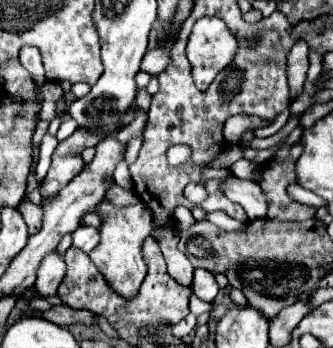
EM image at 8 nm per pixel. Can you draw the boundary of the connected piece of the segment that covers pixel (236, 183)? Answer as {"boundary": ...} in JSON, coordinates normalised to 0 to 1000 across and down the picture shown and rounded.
{"boundary":[[[682,511],[670,523],[670,557],[706,580],[724,586],[748,621],[748,632],[772,632],[772,626],[796,626],[802,615],[802,580],[796,580],[796,557],[778,540],[772,523],[760,517],[724,517],[724,511]]]}

